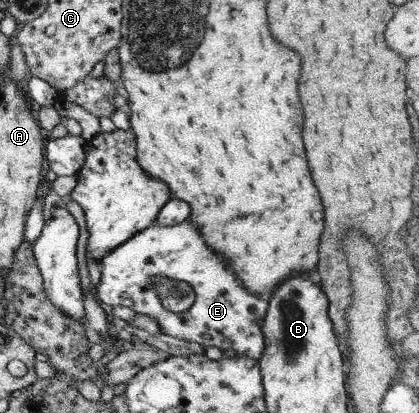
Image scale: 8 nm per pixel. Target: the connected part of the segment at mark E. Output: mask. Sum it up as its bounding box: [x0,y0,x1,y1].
[94,221,268,361]

